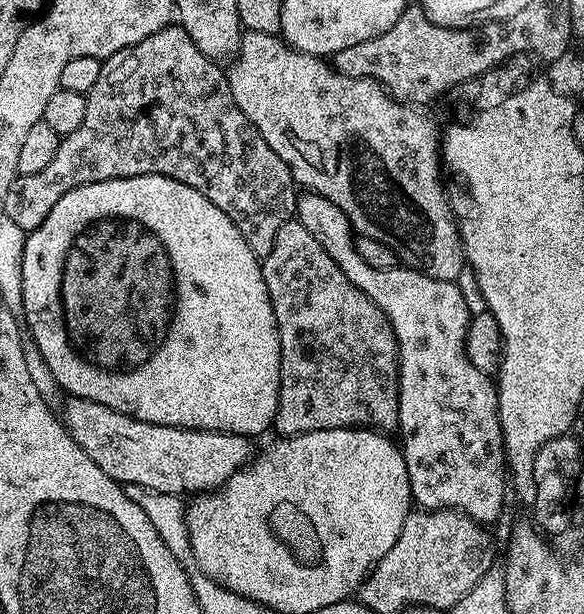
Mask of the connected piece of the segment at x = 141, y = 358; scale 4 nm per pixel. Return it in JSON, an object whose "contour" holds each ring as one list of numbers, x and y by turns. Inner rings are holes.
{"contour":[[149,174,84,184,60,196,60,200,52,204,52,212,48,212,44,224,26,235,20,314,26,317,25,329,26,326,30,329,29,337,52,371,58,389,71,398,104,404,104,408,112,408,141,422,178,426,181,430,215,430,254,440,257,434,273,427,280,392,280,336,259,259,254,257,232,220,188,184]]}

